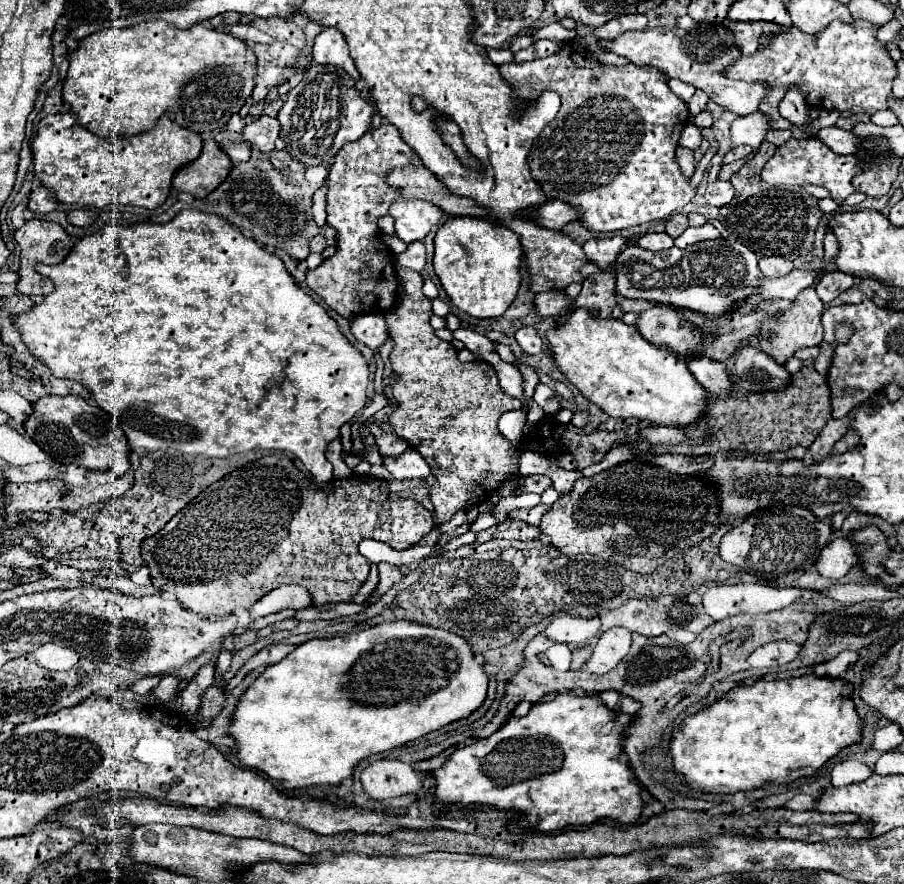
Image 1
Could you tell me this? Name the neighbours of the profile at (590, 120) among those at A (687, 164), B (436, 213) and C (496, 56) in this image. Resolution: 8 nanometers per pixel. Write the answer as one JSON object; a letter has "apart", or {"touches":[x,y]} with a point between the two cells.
{"A":{"touches":[678,163]},"B":"apart","C":{"touches":[505,63]}}

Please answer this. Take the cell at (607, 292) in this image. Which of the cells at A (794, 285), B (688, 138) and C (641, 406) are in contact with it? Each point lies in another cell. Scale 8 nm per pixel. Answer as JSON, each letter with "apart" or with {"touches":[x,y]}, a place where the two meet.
{"A":{"touches":[615,279]},"B":"apart","C":{"touches":[591,313]}}

